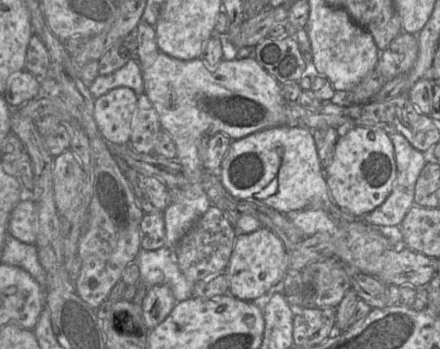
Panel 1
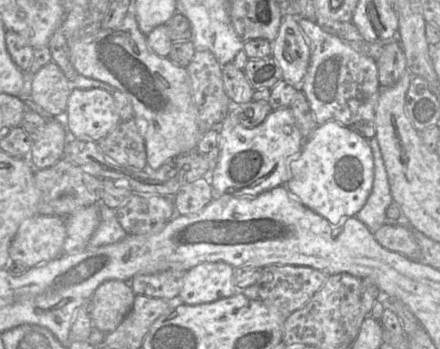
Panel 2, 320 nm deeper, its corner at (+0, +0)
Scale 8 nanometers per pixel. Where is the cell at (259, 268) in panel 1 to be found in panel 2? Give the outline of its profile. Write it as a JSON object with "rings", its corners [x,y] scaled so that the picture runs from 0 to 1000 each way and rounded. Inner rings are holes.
{"rings":[[[502,748],[455,754],[420,782],[405,857],[450,874],[530,848],[545,837],[532,777],[530,762]]]}

